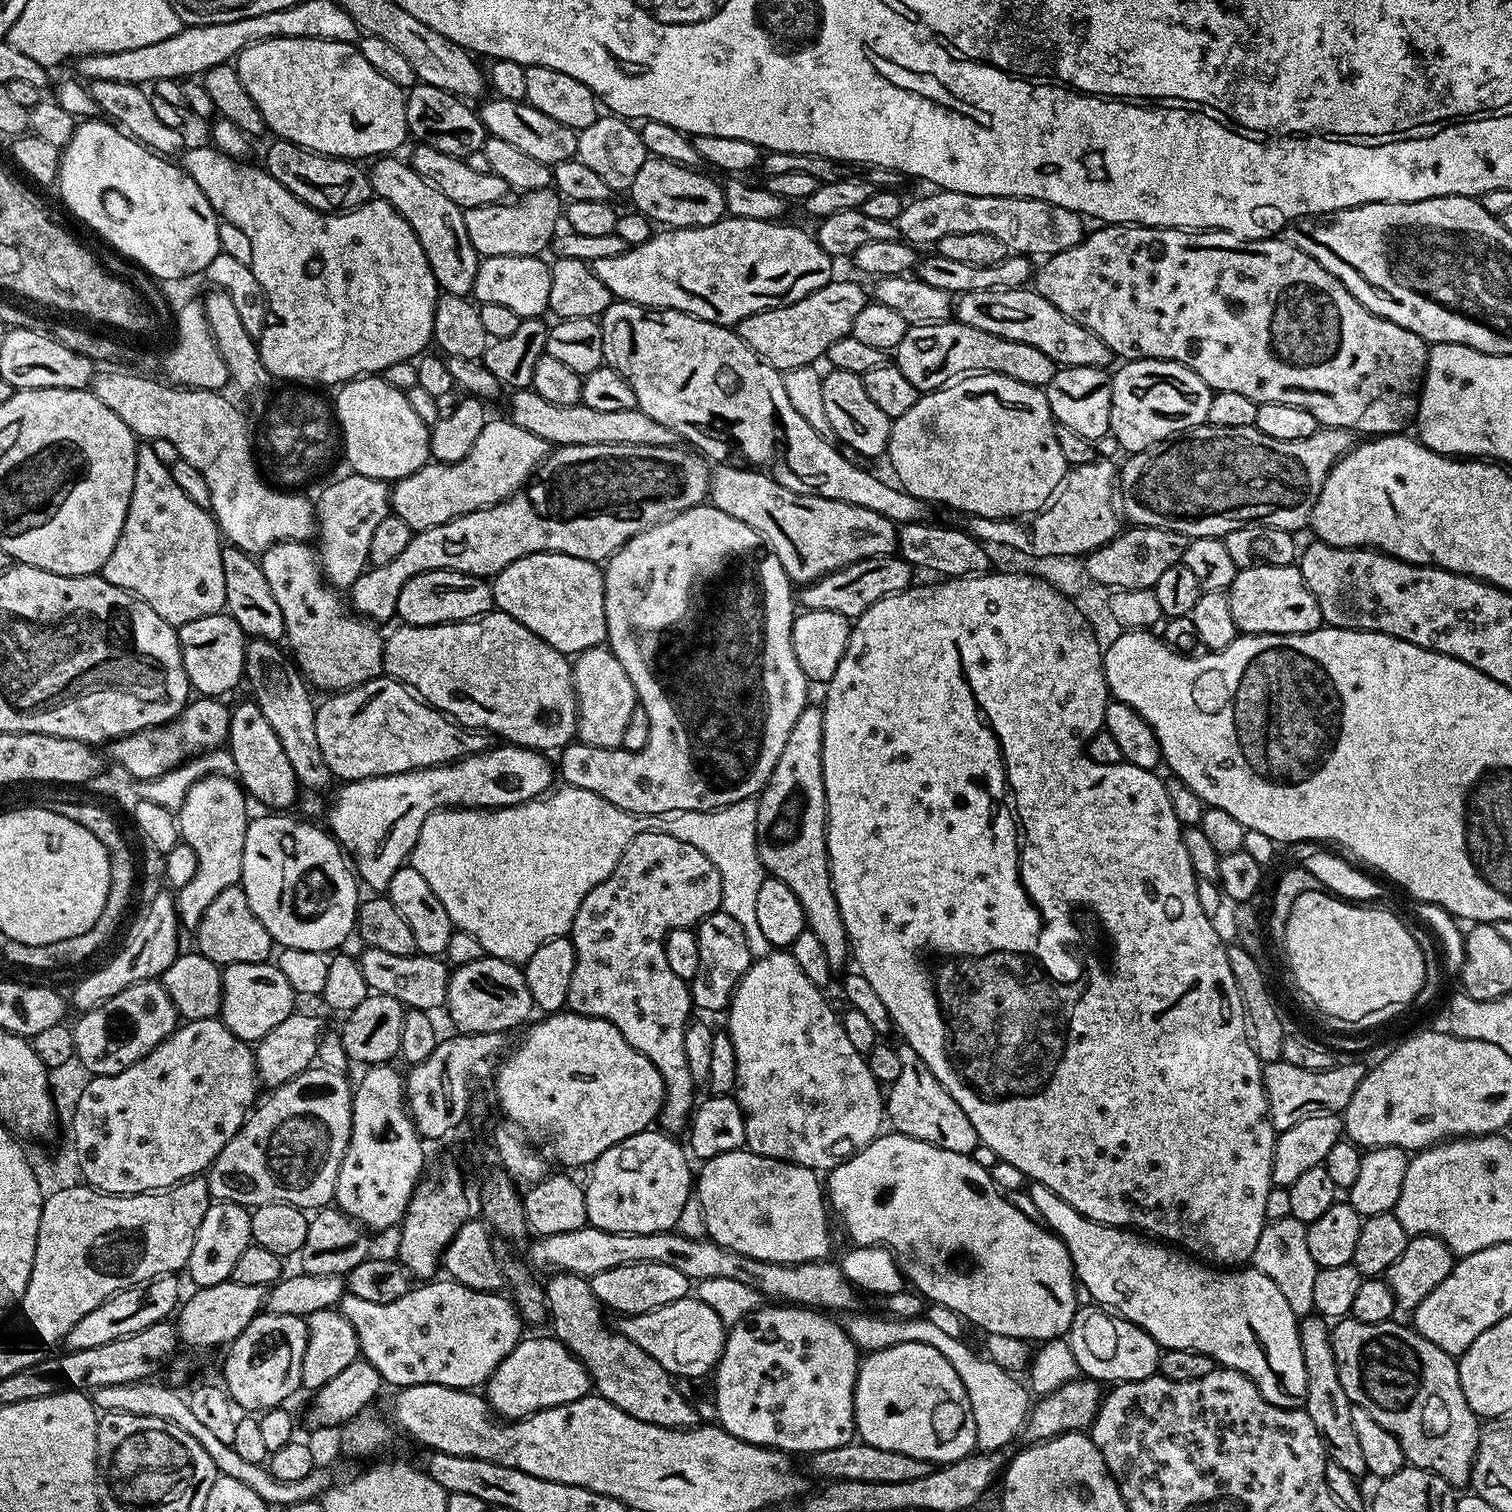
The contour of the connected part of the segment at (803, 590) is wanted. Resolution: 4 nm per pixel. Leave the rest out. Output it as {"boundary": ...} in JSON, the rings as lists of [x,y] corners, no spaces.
{"boundary":[[[899,554],[871,556],[834,570],[812,584],[803,585],[799,589],[798,600],[808,610],[834,610],[834,614],[855,618],[866,610],[870,610],[870,606],[874,606],[874,602],[899,592],[905,592],[907,588],[913,587],[912,574],[914,574],[913,566]]]}

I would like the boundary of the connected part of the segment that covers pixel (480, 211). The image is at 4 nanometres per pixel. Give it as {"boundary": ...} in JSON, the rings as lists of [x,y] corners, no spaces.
{"boundary":[[[551,187],[523,193],[511,202],[464,209],[466,234],[474,242],[474,250],[486,256],[540,256],[543,248],[553,243],[556,223],[562,220],[562,200]]]}

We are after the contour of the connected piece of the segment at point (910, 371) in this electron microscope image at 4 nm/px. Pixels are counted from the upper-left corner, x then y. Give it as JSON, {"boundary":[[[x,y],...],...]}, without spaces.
{"boundary":[[[959,322],[935,324],[934,326],[910,326],[894,350],[894,363],[902,375],[916,388],[917,393],[934,392],[960,377],[977,372],[993,372],[1006,378],[1014,378],[1035,388],[1047,389],[1054,378],[1058,365],[1042,350],[1026,346],[1026,342],[1014,342],[986,334],[986,330],[974,330]]]}

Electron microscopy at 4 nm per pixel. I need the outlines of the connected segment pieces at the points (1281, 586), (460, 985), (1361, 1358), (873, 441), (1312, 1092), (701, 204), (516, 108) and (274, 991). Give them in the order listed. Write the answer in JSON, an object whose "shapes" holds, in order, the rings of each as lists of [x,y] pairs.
{"shapes":[[[[1296,564],[1241,568],[1227,594],[1237,629],[1249,636],[1289,636],[1291,632],[1313,632],[1321,627],[1318,602],[1314,602],[1314,594],[1310,594]]],[[[487,954],[478,958],[478,962],[453,967],[448,974],[447,1012],[456,1027],[453,1029],[460,1034],[511,1033],[511,1028],[518,1027],[520,1023],[523,1025],[529,1019],[527,1016],[534,1012],[523,967]]],[[[1344,1318],[1331,1329],[1342,1390],[1346,1390],[1346,1398],[1350,1398],[1353,1406],[1366,1410],[1382,1430],[1390,1430],[1390,1434],[1398,1438],[1398,1446],[1402,1446],[1404,1459],[1411,1467],[1438,1474],[1453,1489],[1467,1489],[1472,1479],[1472,1463],[1478,1450],[1482,1424],[1474,1410],[1470,1410],[1466,1394],[1462,1394],[1457,1357],[1446,1354],[1446,1350],[1434,1346],[1430,1338],[1422,1338],[1415,1328],[1398,1321],[1393,1318],[1367,1324]]],[[[846,370],[825,371],[822,376],[822,403],[826,405],[826,418],[832,427],[832,436],[845,449],[853,448],[857,457],[883,457],[887,453],[893,417],[882,414],[882,410],[874,406],[874,401],[866,394],[866,386],[858,374],[850,374]]],[[[1281,1058],[1263,1065],[1263,1070],[1268,1117],[1272,1119],[1272,1127],[1279,1133],[1282,1130],[1290,1130],[1294,1122],[1319,1112],[1343,1113],[1350,1098],[1354,1098],[1354,1090],[1358,1090],[1358,1082],[1362,1082],[1366,1068],[1365,1065],[1337,1062],[1330,1070],[1319,1072],[1294,1066]]],[[[650,158],[642,162],[642,170],[638,170],[630,189],[631,207],[657,225],[667,226],[669,229],[710,226],[725,219],[726,209],[721,181],[716,181],[715,175],[707,176],[700,171],[669,160]]],[[[485,99],[478,108],[480,120],[484,123],[484,130],[488,136],[502,138],[510,142],[510,146],[530,154],[530,158],[538,158],[538,162],[546,162],[553,166],[575,157],[578,146],[577,129],[562,126],[562,122],[554,122],[550,114],[542,114],[542,110],[523,100],[491,99]]],[[[275,963],[230,964],[223,969],[223,974],[219,1019],[240,1040],[259,1042],[297,1007],[298,997]]]]}

